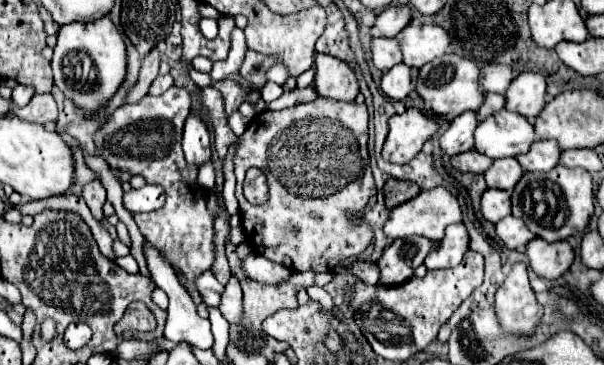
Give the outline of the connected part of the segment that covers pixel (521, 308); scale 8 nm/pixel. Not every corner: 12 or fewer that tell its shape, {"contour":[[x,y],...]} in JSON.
{"contour":[[516,262],[498,288],[506,334],[532,334],[542,306]]}

